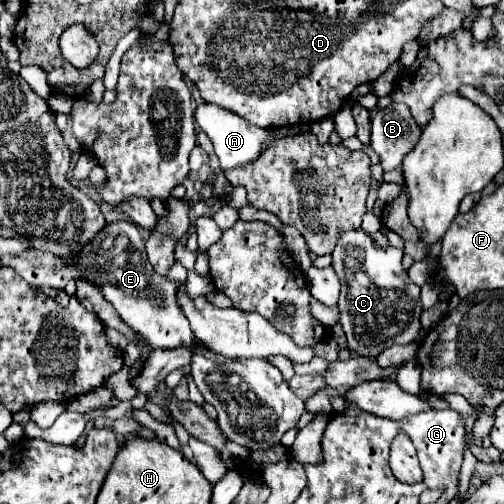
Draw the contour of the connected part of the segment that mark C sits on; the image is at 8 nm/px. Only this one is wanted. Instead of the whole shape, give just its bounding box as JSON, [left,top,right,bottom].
[332,213,424,359]

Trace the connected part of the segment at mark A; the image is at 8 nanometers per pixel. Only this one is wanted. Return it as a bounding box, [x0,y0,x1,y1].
[194,103,296,171]

